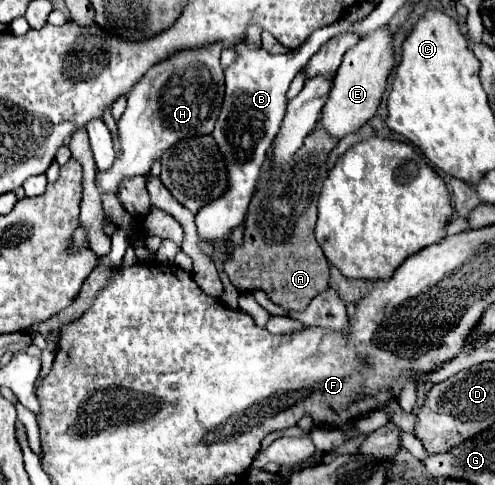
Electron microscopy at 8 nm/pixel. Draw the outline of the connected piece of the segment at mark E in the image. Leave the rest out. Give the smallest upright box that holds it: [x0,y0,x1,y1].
[318,28,394,140]

